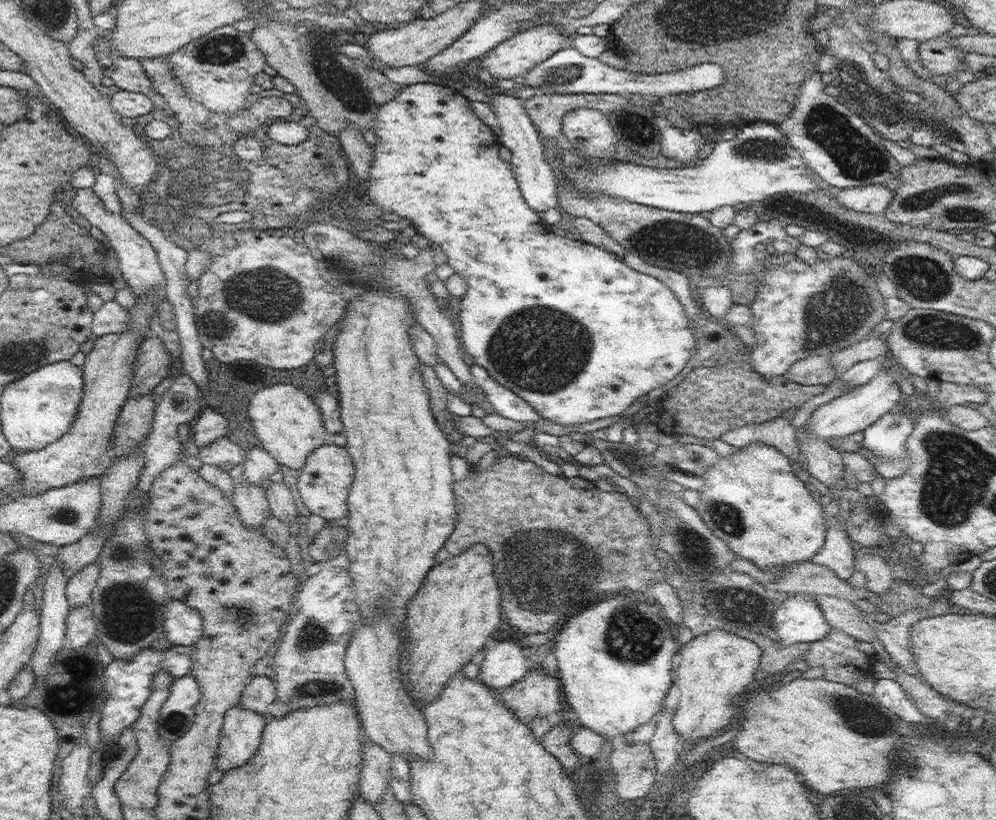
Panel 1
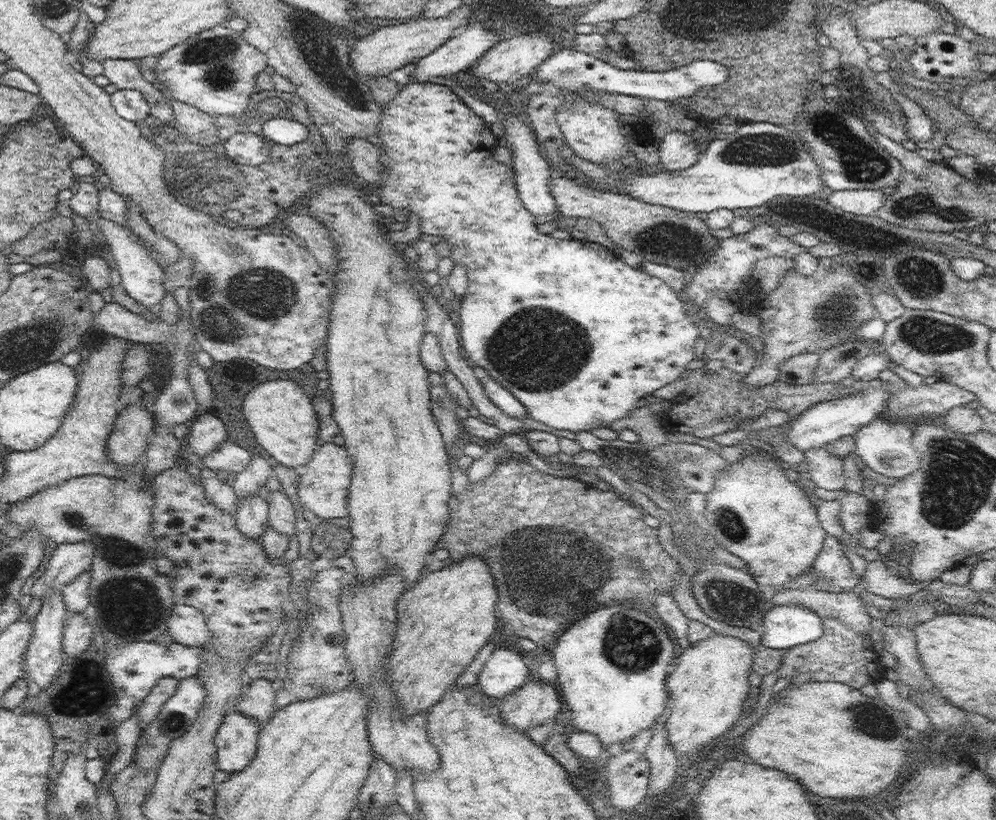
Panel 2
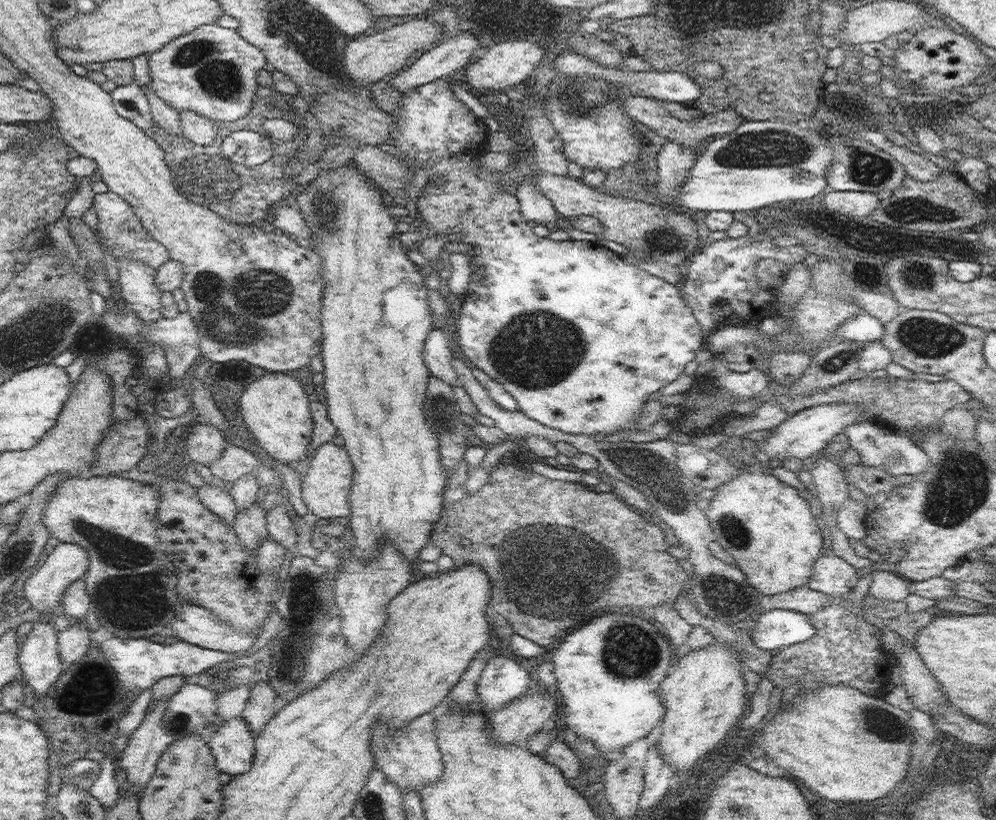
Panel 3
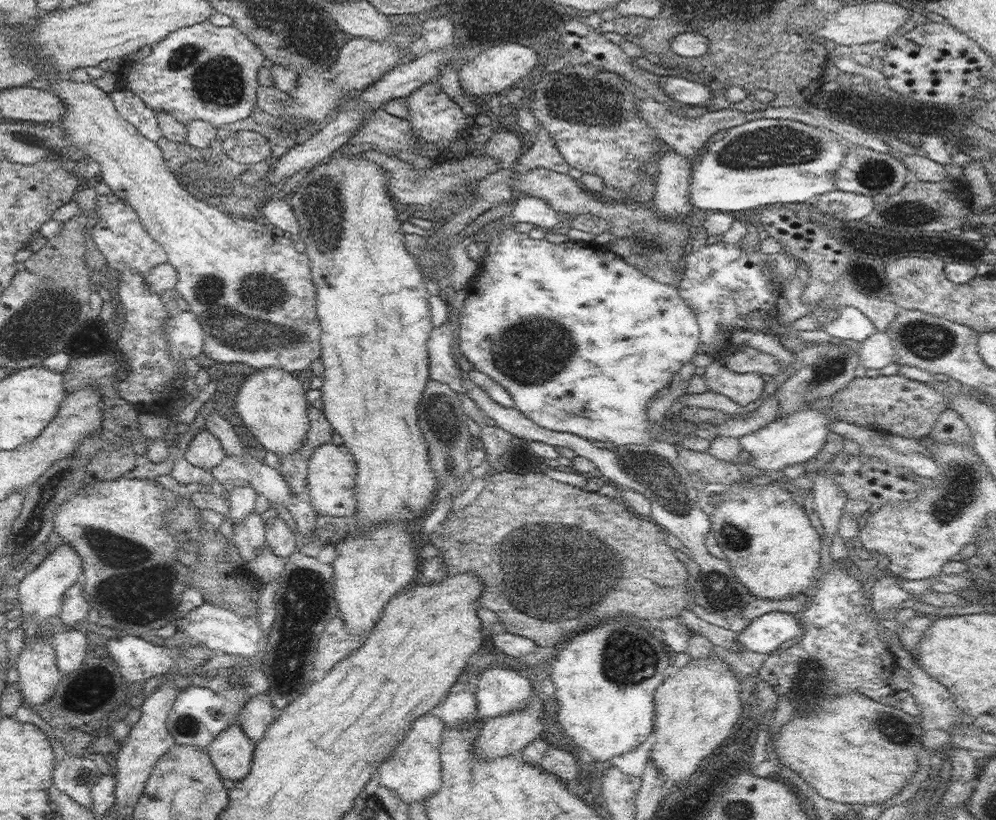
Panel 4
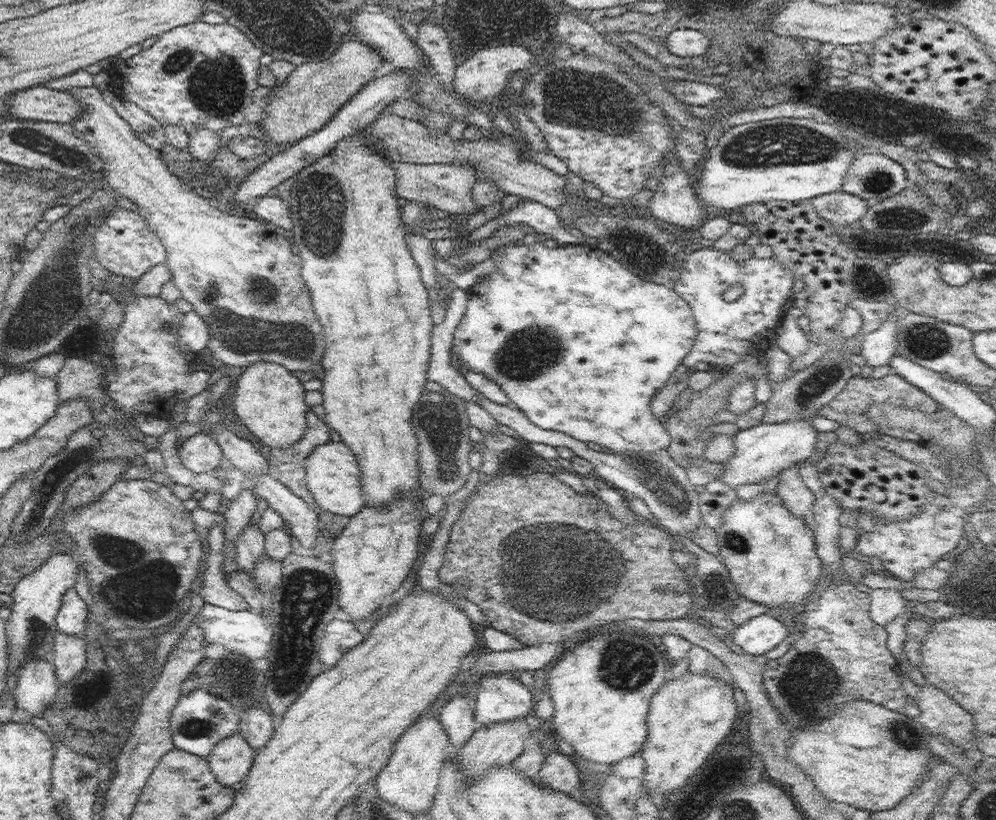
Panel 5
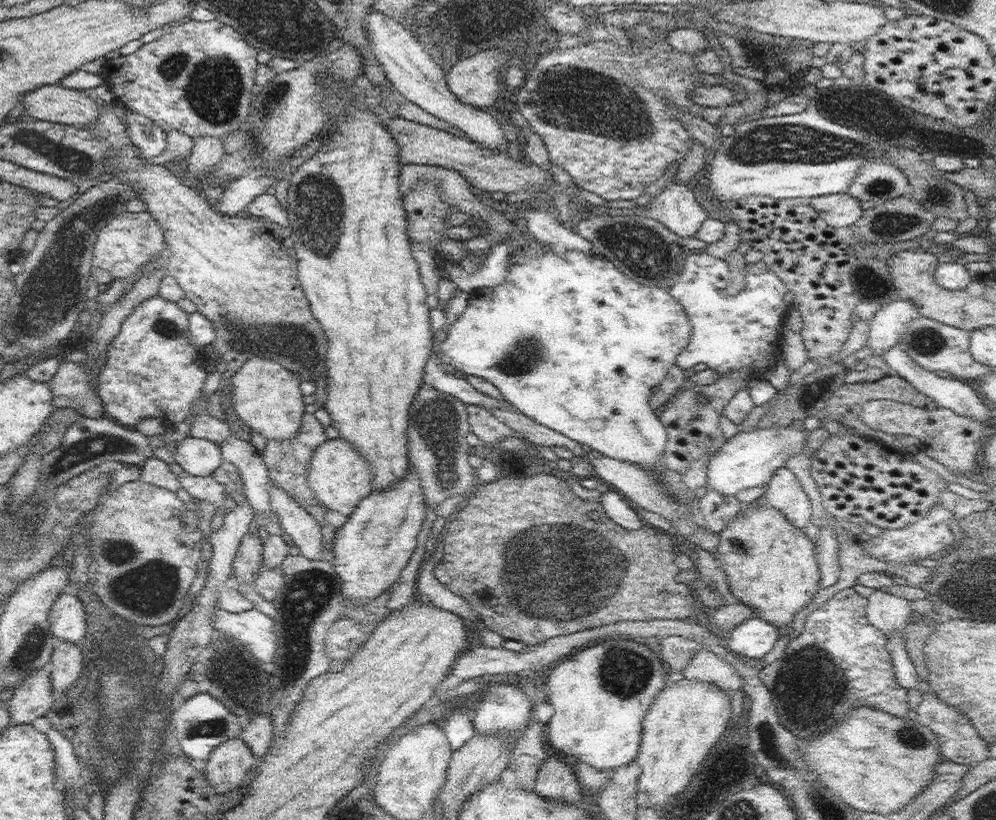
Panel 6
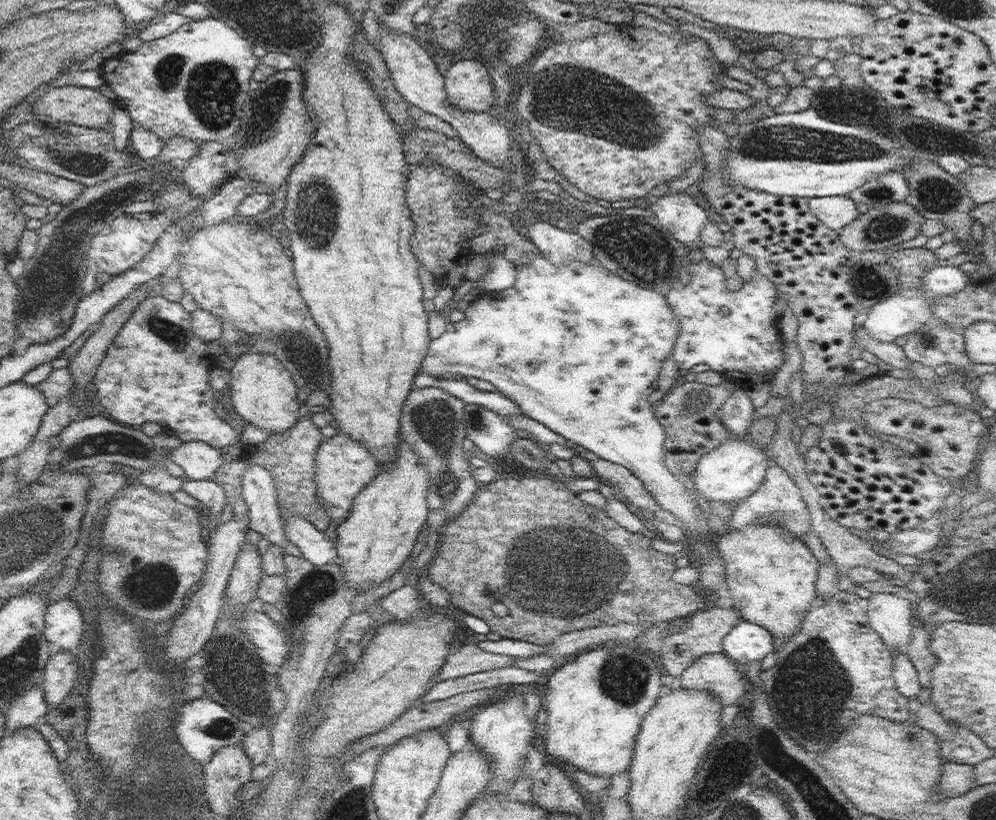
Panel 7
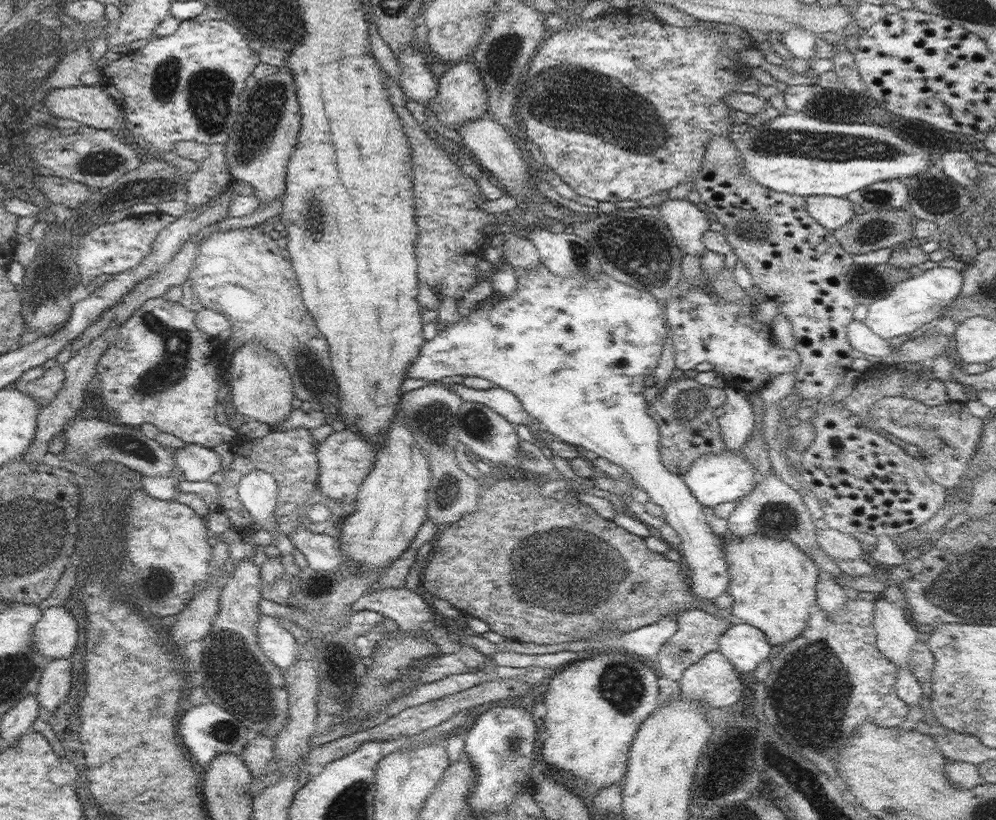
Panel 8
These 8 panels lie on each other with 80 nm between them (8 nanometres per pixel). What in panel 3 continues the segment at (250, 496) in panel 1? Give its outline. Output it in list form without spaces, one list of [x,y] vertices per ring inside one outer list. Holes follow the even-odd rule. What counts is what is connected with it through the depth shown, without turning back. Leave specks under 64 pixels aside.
[[[254,502],[247,509],[237,512],[232,527],[240,542],[249,551],[253,551],[269,536],[267,510]]]

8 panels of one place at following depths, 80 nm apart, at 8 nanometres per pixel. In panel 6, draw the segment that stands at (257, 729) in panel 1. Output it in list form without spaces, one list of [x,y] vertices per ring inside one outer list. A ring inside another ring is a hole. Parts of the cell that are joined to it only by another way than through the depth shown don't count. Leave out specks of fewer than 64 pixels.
[[[236,738],[222,743],[210,753],[204,772],[215,791],[224,794],[240,787],[246,774],[260,761],[244,740]]]

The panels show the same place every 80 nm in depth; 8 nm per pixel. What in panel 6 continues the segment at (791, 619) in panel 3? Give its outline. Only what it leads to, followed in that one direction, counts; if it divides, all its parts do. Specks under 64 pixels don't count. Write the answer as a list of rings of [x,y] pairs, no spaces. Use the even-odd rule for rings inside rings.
[[[756,616],[744,620],[729,633],[730,637],[723,641],[724,644],[736,656],[750,659],[764,658],[779,639],[778,628]]]

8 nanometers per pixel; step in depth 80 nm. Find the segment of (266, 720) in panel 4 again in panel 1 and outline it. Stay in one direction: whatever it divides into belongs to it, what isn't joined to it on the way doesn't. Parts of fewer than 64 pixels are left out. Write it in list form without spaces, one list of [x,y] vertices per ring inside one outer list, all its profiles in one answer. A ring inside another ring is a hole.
[[[252,676],[243,690],[240,706],[267,716],[268,706],[276,695],[276,681],[267,676]]]

